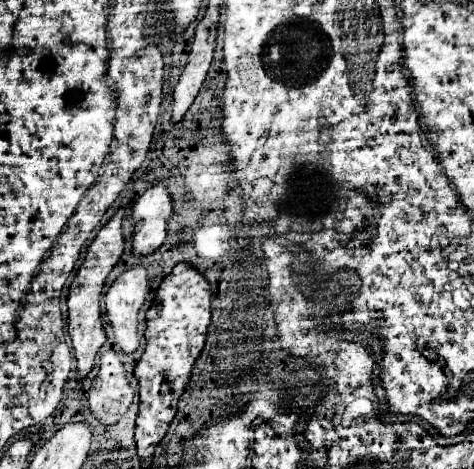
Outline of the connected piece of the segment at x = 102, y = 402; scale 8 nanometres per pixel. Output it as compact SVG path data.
M103 352L99 358L99 372L89 390L91 412L95 412L101 424L115 424L133 402L133 396L133 384L117 352Z

